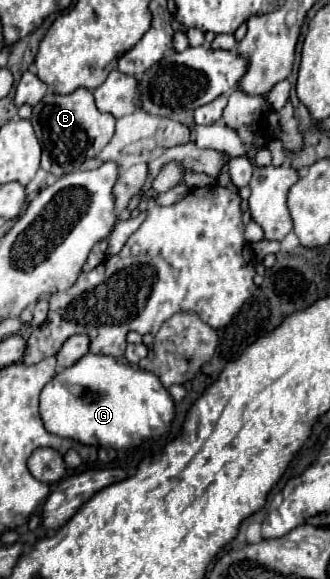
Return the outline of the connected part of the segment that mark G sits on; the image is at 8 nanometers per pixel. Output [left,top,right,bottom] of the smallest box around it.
[41,354,175,450]

